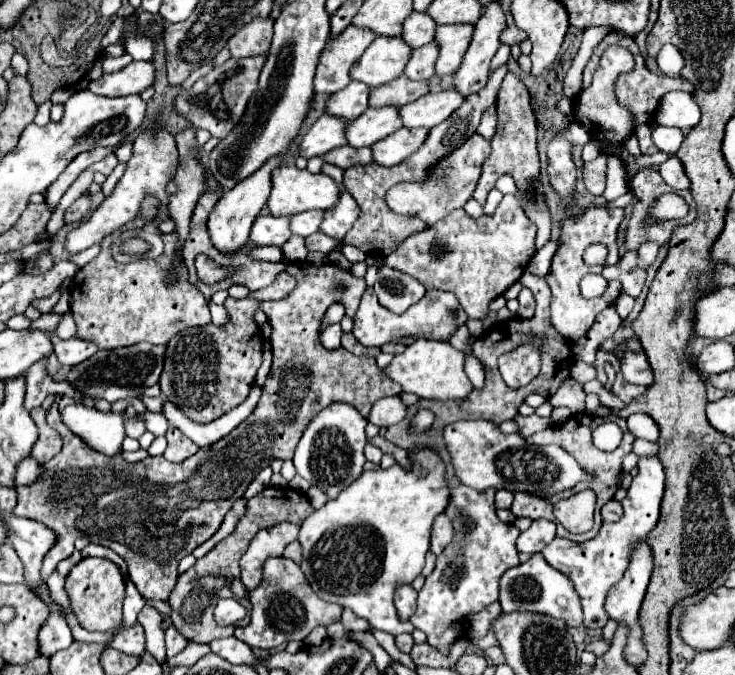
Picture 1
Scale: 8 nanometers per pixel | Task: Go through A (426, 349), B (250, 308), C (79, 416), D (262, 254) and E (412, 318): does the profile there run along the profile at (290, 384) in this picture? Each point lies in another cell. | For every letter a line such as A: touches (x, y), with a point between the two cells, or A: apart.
A: touches (392, 380)
B: touches (272, 283)
C: touches (75, 433)
D: touches (259, 260)
E: touches (359, 301)

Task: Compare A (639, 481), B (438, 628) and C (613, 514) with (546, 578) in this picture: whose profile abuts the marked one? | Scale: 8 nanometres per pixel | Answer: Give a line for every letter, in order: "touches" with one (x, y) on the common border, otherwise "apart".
A: touches (571, 583)
B: touches (501, 576)
C: apart

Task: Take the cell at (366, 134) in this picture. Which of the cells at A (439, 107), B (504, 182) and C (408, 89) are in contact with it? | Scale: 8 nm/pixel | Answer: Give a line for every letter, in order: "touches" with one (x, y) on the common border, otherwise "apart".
A: touches (399, 118)
B: apart
C: touches (384, 107)

